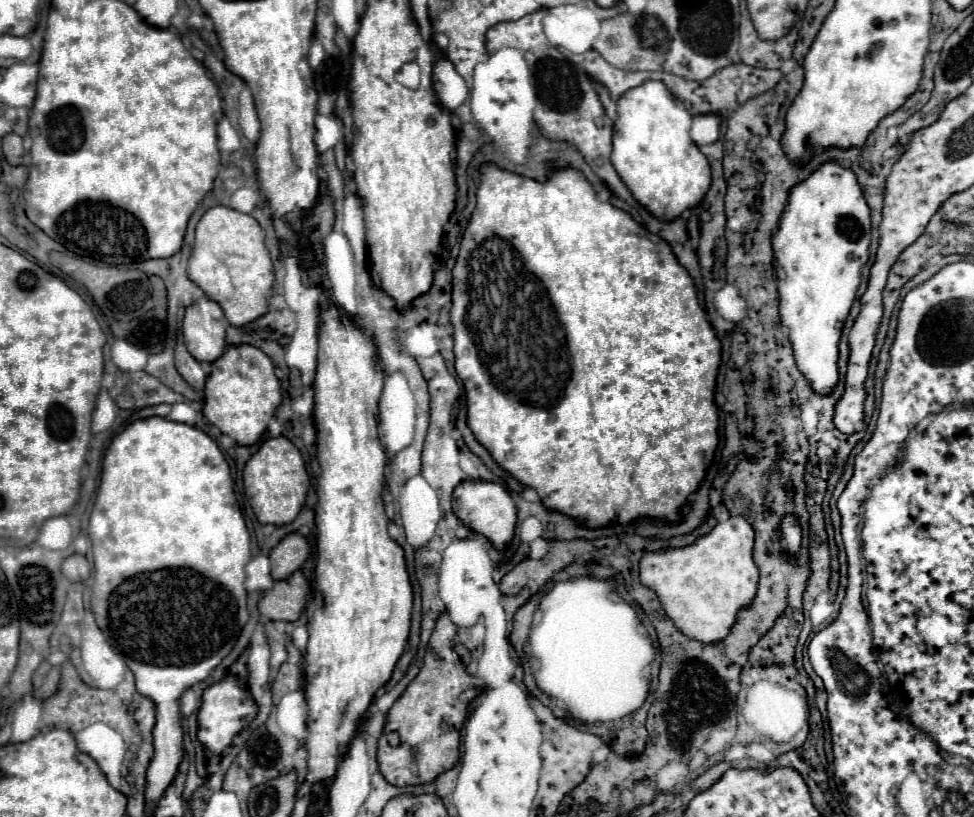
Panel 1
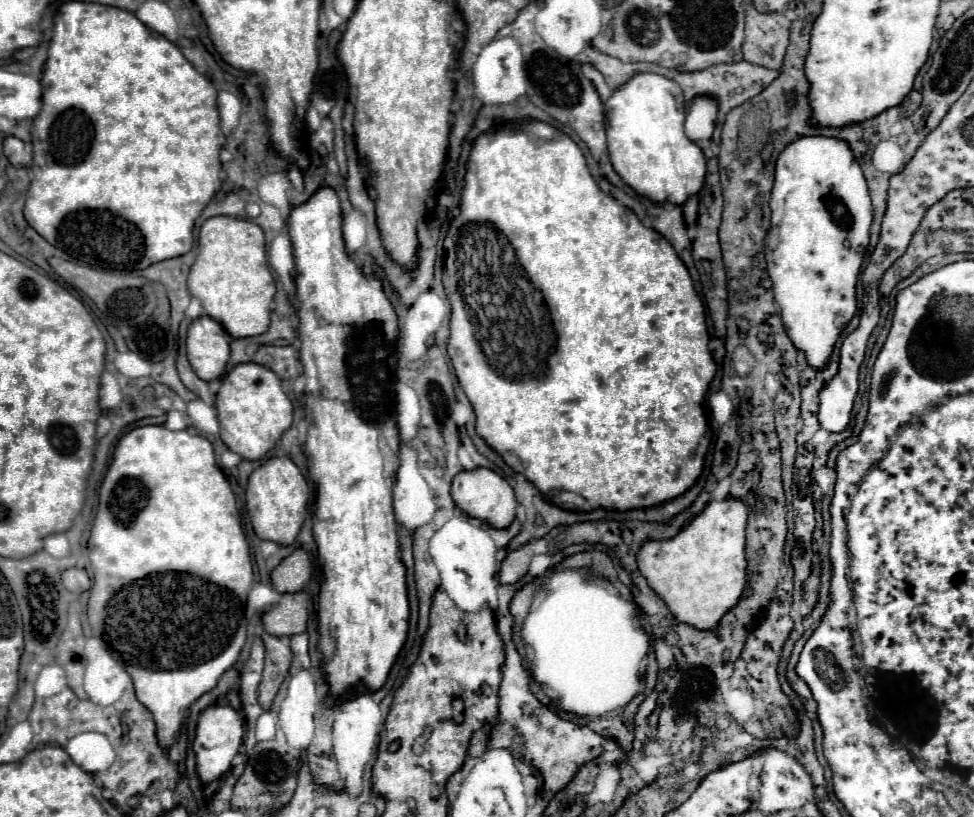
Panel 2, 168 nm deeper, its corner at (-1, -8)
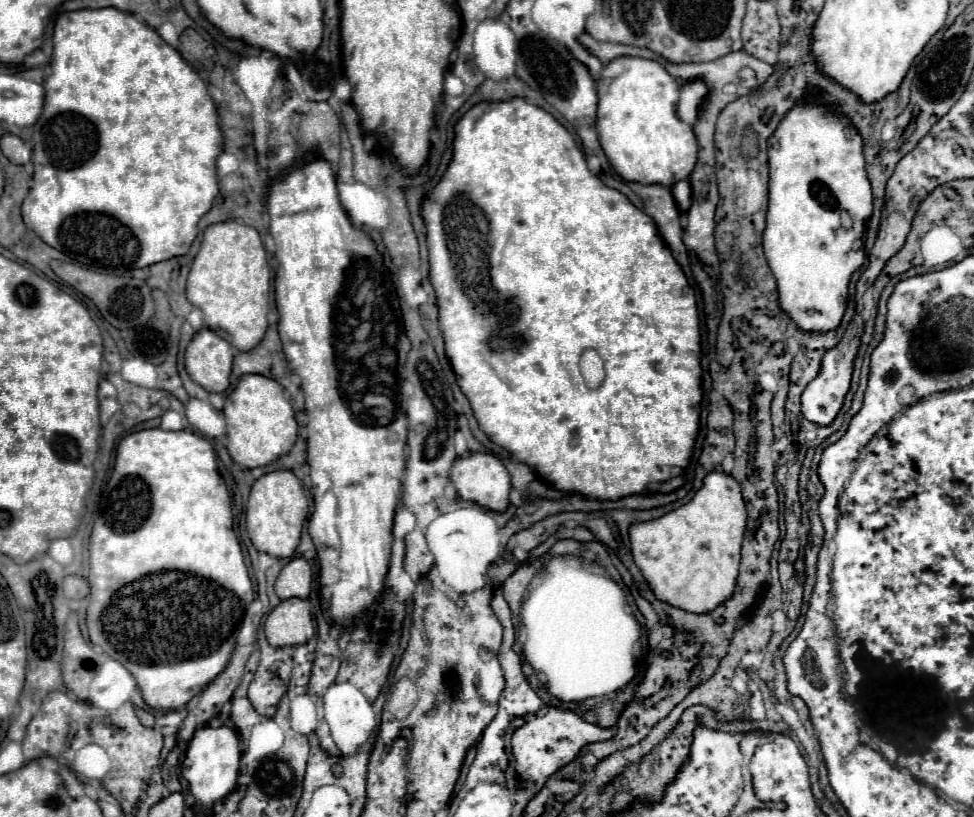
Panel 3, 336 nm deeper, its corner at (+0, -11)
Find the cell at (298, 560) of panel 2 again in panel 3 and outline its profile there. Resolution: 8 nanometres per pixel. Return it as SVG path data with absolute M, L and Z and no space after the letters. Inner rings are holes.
M295 557L291 559L279 573L275 581L275 593L279 599L307 599L311 591L311 567L307 559Z

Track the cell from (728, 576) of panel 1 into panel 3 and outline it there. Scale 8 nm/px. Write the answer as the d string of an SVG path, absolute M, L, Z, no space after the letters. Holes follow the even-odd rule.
M713 469L689 503L659 519L629 527L631 553L657 599L691 613L709 613L735 589L745 525L747 511L739 483Z

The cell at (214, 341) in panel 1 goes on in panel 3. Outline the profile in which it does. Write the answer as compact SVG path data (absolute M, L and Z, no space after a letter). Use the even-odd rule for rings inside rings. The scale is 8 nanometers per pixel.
M201 329L185 351L189 377L209 393L223 393L229 387L233 347L211 329Z

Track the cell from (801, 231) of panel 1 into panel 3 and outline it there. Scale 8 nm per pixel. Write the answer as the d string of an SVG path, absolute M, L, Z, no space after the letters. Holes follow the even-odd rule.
M813 89L797 99L795 107L787 111L767 145L771 179L763 251L777 279L779 305L803 331L831 331L841 323L845 313L849 279L865 261L865 251L853 249L853 243L863 239L867 221L873 213L873 195L865 173L863 139L835 105L823 101L821 89Z

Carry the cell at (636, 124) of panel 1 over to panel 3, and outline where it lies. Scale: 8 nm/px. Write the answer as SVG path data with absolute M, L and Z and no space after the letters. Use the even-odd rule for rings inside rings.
M627 57L613 59L611 63L603 65L601 77L597 79L597 133L599 143L615 167L615 171L625 181L637 183L663 183L671 187L679 179L687 179L697 163L697 139L693 127L679 119L677 115L677 101L679 101L679 83L671 77L661 63L643 59L643 57Z

